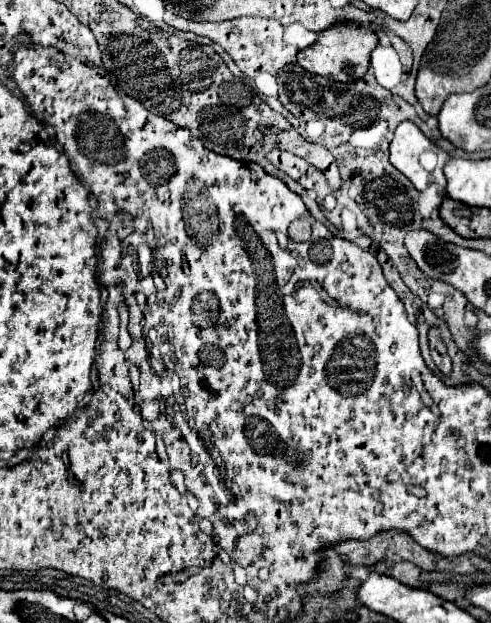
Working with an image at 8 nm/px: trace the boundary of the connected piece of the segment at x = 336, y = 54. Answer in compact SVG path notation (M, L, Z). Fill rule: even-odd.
M345 22L339 26L333 26L331 30L325 30L319 34L319 42L301 50L299 52L299 64L311 72L311 74L319 74L323 78L329 80L337 80L337 82L355 82L361 80L369 68L369 60L371 60L371 52L375 50L375 46L379 44L379 38L375 32L353 24L353 22Z

